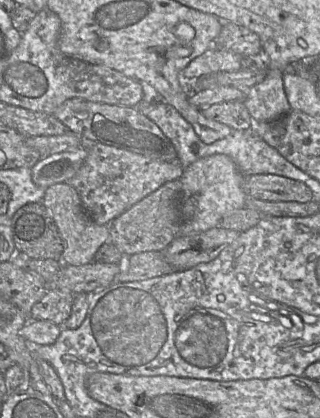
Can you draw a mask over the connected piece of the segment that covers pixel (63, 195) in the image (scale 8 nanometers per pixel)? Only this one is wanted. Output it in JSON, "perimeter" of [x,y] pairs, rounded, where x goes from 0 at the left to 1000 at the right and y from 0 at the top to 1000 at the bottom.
{"perimeter":[[[206,435],[153,445],[131,483],[166,519],[200,577],[200,598],[191,612],[194,632],[263,634],[291,627],[303,598],[344,574],[341,541],[309,538],[278,522],[256,495],[244,459]]]}

